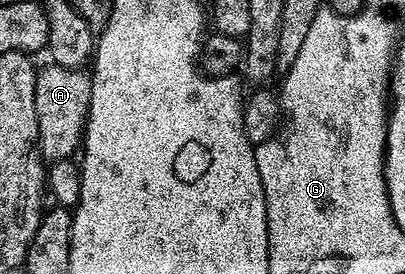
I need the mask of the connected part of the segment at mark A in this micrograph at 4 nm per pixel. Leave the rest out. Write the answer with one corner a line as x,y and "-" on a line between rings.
49,62
46,63
46,68
43,67
37,73
37,81
35,82
35,122
39,122
39,138
37,139
37,146
41,150
42,157
46,161
54,162
59,159
70,159
78,151
79,145
83,140
83,133
85,131
85,119
89,113
89,99
91,98
91,76
88,71
82,70
80,68
64,68
58,64

